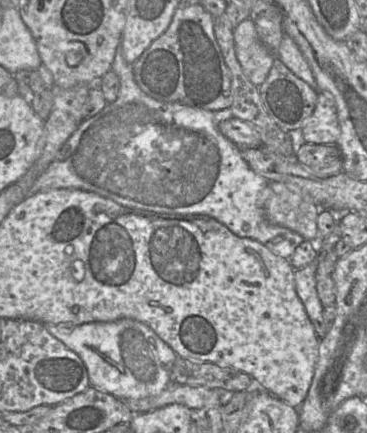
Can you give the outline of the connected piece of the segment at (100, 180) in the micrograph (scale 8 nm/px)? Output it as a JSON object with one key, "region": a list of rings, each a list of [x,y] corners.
{"region":[[[120,46],[115,54],[111,71],[113,71],[119,78],[120,88],[117,99],[112,103],[107,103],[106,106],[93,117],[87,118],[81,122],[77,130],[68,138],[68,140],[61,147],[55,159],[49,164],[46,170],[35,180],[29,190],[29,195],[38,192],[53,190],[53,189],[78,189],[87,192],[98,194],[102,197],[108,198],[119,205],[138,209],[151,211],[160,214],[181,214],[181,215],[201,215],[211,217],[218,222],[225,225],[233,234],[239,237],[246,237],[254,239],[265,245],[272,253],[289,260],[304,238],[280,225],[271,223],[264,210],[264,204],[267,198],[272,194],[271,189],[267,186],[269,181],[263,176],[254,172],[246,161],[242,158],[240,148],[233,142],[223,136],[218,130],[218,124],[221,121],[232,118],[232,113],[229,108],[220,111],[208,111],[200,108],[195,108],[180,103],[167,103],[155,100],[146,95],[137,85],[133,69],[133,64],[129,64],[123,57]]]}

